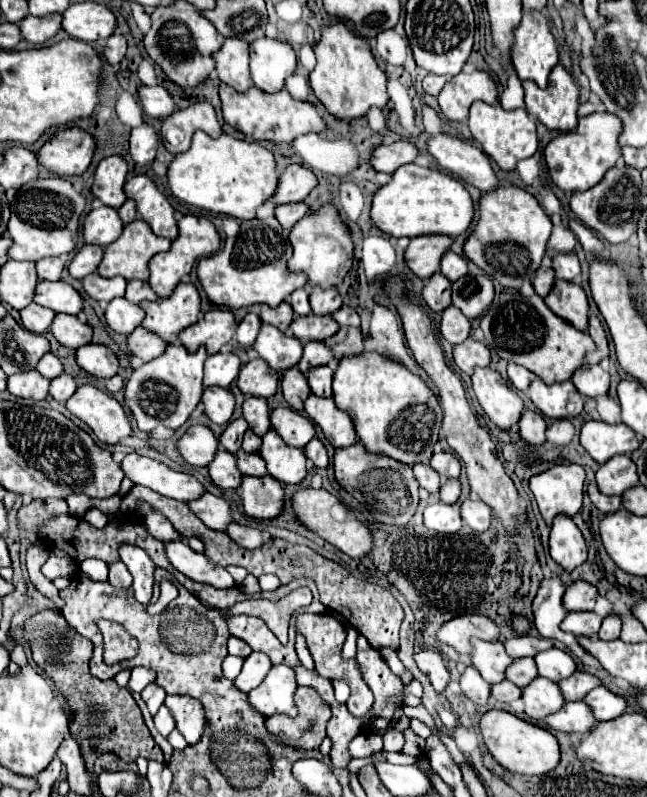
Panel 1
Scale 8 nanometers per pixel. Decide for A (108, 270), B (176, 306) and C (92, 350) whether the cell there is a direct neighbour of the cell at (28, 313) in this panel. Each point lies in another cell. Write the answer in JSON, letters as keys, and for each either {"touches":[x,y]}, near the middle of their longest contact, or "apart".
{"A":"apart","B":"apart","C":"apart"}

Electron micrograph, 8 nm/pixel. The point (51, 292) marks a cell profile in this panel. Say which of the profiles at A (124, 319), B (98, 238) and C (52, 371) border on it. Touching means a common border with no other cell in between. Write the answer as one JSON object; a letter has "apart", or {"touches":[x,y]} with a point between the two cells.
{"A":"apart","B":"apart","C":"apart"}

